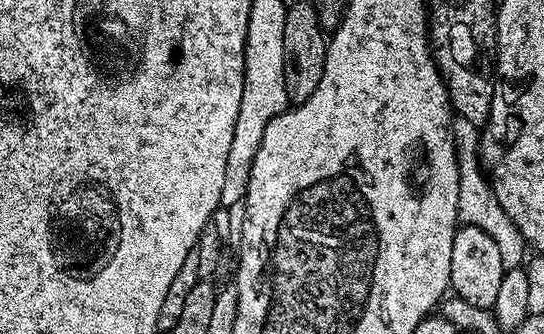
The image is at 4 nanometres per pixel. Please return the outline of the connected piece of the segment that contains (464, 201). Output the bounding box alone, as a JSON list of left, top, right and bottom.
[452,117,526,268]

